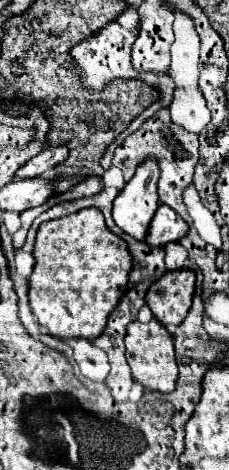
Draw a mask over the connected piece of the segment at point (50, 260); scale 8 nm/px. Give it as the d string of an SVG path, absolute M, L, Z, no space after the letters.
M90 207L42 223L36 235L34 259L36 265L28 279L28 297L38 323L60 339L84 337L94 341L126 293L128 273L132 269L128 243L106 227L102 211Z

